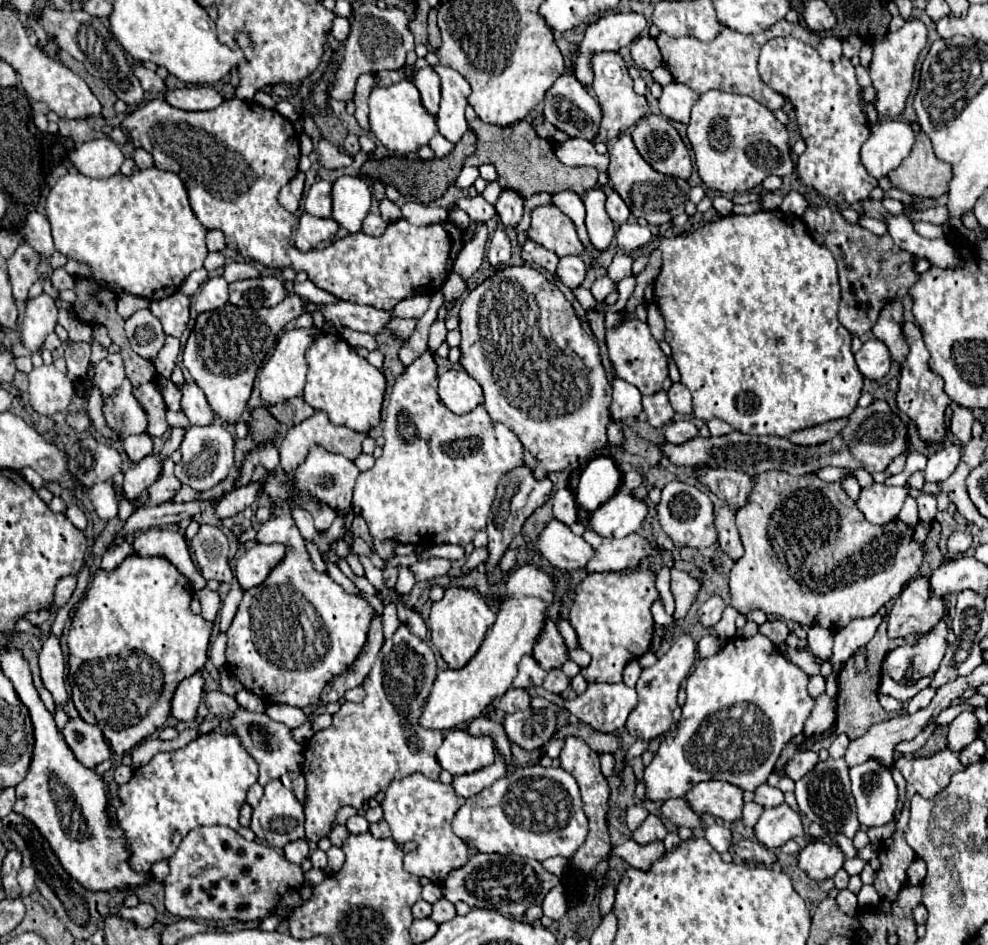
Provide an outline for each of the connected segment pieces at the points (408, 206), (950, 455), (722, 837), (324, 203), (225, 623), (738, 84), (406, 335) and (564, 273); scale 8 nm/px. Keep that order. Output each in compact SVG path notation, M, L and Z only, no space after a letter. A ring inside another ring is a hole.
M405 203L401 211L403 211L403 217L413 225L429 225L437 221L447 221L445 209L423 205L423 203Z
M945 441L943 447L929 457L925 467L925 479L933 483L941 483L955 471L961 457L963 457L963 447L959 443Z
M715 823L715 825L709 825L705 827L705 839L713 845L713 849L717 849L719 853L725 853L729 851L731 847L731 831L721 825L721 823Z
M315 181L305 197L305 211L315 217L331 217L331 183Z
M231 589L229 595L225 597L223 601L223 607L221 607L221 631L227 631L231 621L233 621L233 615L241 603L241 597L243 597L243 589Z
M785 19L777 21L777 25L773 25L773 29L767 29L765 33L757 33L757 35L743 35L731 29L725 29L723 33L717 35L715 41L711 43L701 43L695 37L671 37L667 33L659 33L659 37L655 39L661 55L663 55L663 65L669 69L669 73L673 75L673 79L677 83L687 85L689 89L693 89L695 93L705 93L709 89L721 89L721 91L729 91L729 93L739 93L739 95L749 95L755 101L759 101L761 105L765 105L767 109L775 111L781 109L785 103L785 97L771 91L759 77L757 71L757 57L759 57L759 49L761 45L765 45L765 41L769 41L771 37L797 37L801 41L805 41L811 47L819 45L819 35L811 29L805 29L801 23L789 23Z
M391 315L391 319L387 321L385 327L391 331L391 335L393 335L395 341L407 343L411 339L415 327L417 327L417 319L401 319L401 317Z
M577 255L561 257L559 265L557 265L557 277L569 289L581 285L583 279L585 279L585 263L583 263L583 259L577 257Z

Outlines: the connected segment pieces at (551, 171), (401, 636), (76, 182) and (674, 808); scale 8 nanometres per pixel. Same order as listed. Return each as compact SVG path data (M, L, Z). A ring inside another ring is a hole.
M481 119L469 121L469 127L477 133L477 149L471 157L465 159L465 165L483 165L493 163L497 169L497 183L505 189L517 189L523 197L531 197L535 193L561 193L561 191L575 191L583 195L591 187L597 185L597 169L595 167L569 167L563 165L555 157L555 143L551 139L539 137L533 123L521 119L513 125L491 125Z
M401 625L391 639L385 639L381 653L373 663L373 669L363 681L363 687L367 691L365 699L359 703L343 703L341 709L333 715L333 725L323 731L317 731L305 743L303 777L307 781L307 793L305 793L307 841L311 839L317 843L319 839L329 837L329 833L337 825L337 813L341 807L353 805L361 809L363 803L367 803L379 791L385 791L391 781L399 781L417 771L429 779L439 777L441 765L435 757L435 751L443 743L443 731L427 729L419 725L419 717L429 699L435 677L437 677L437 661L427 641L415 637L405 625Z
M155 167L137 171L131 177L117 173L107 179L91 179L81 173L67 173L59 177L47 197L47 219L51 223L57 251L69 259L87 263L95 281L117 283L121 289L125 289L125 293L145 297L149 301L173 295L191 271L203 267L207 257L207 229L193 213L183 181L175 173Z
M667 799L661 807L661 813L677 827L689 827L689 829L701 827L701 817L689 807L685 799Z

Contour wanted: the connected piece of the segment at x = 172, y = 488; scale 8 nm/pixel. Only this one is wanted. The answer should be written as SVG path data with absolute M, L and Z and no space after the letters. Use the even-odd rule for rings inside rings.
M167 459L163 465L163 471L161 471L161 477L153 485L149 485L143 493L143 497L139 499L139 501L143 501L143 505L157 507L157 505L173 501L173 497L181 489L181 481L173 475L173 467L175 467L175 463L171 459Z

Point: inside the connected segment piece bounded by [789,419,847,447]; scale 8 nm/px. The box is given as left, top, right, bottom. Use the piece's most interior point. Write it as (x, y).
(819, 434)

